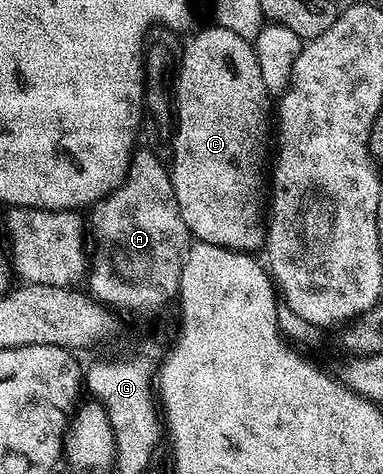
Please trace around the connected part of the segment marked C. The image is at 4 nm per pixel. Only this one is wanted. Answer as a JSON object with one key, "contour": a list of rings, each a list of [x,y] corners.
{"contour":[[[219,26],[204,28],[184,48],[180,56],[180,73],[176,76],[176,88],[174,84],[174,133],[176,137],[172,140],[172,164],[170,160],[170,171],[172,173],[172,185],[178,202],[178,210],[182,214],[182,222],[186,222],[189,233],[199,243],[213,244],[229,248],[235,252],[255,253],[255,248],[263,249],[266,244],[266,201],[270,196],[270,176],[264,173],[264,159],[269,159],[270,132],[268,136],[268,111],[273,111],[274,104],[270,99],[270,93],[266,90],[266,82],[262,82],[262,70],[258,70],[258,58],[255,47],[249,41],[238,38],[234,30],[226,30]]]}

